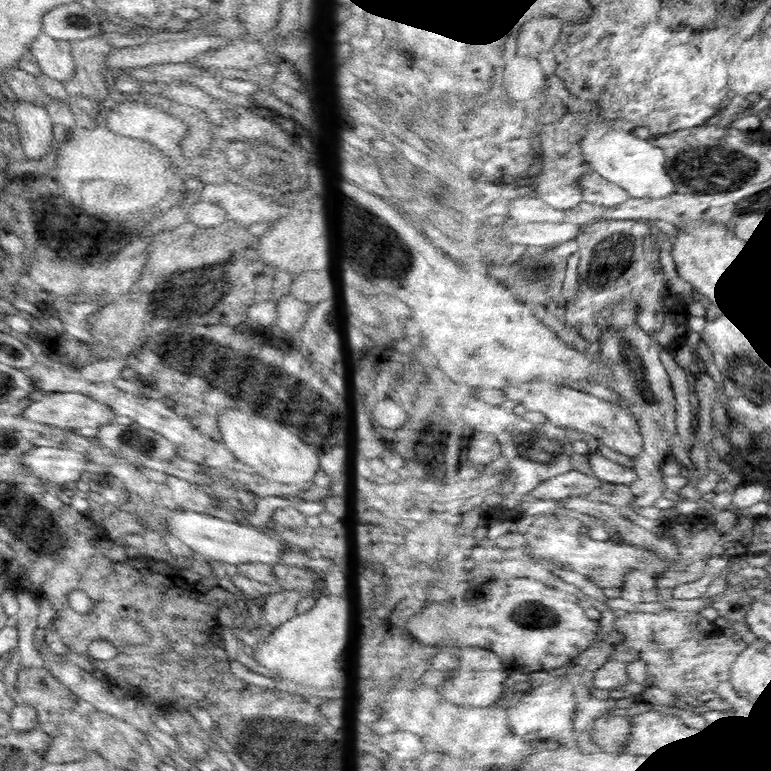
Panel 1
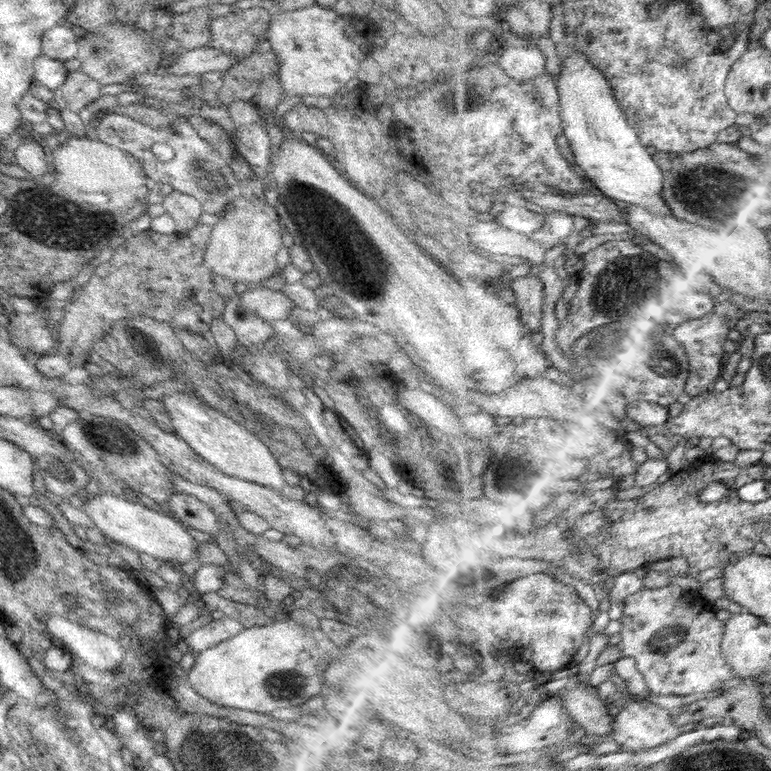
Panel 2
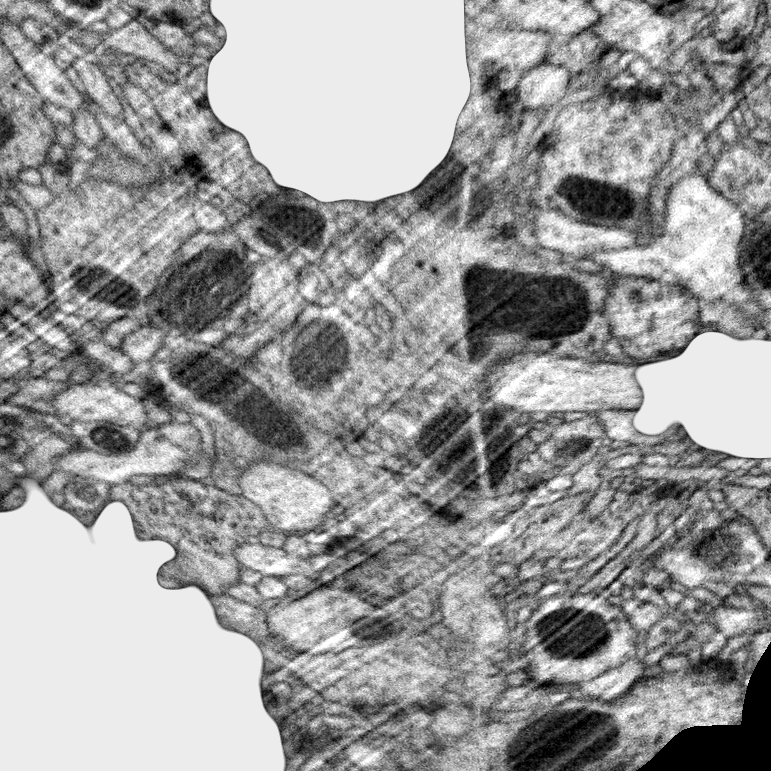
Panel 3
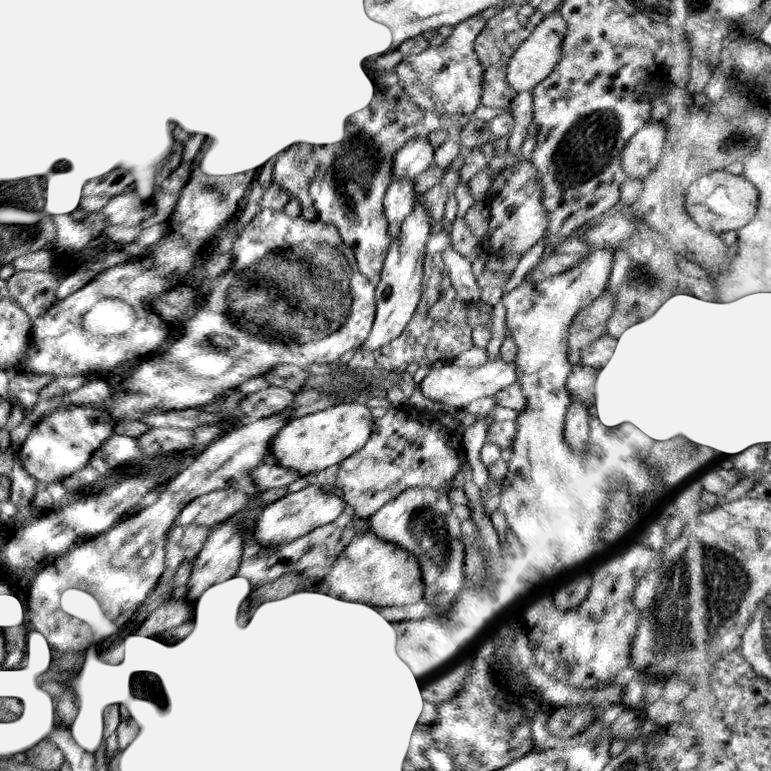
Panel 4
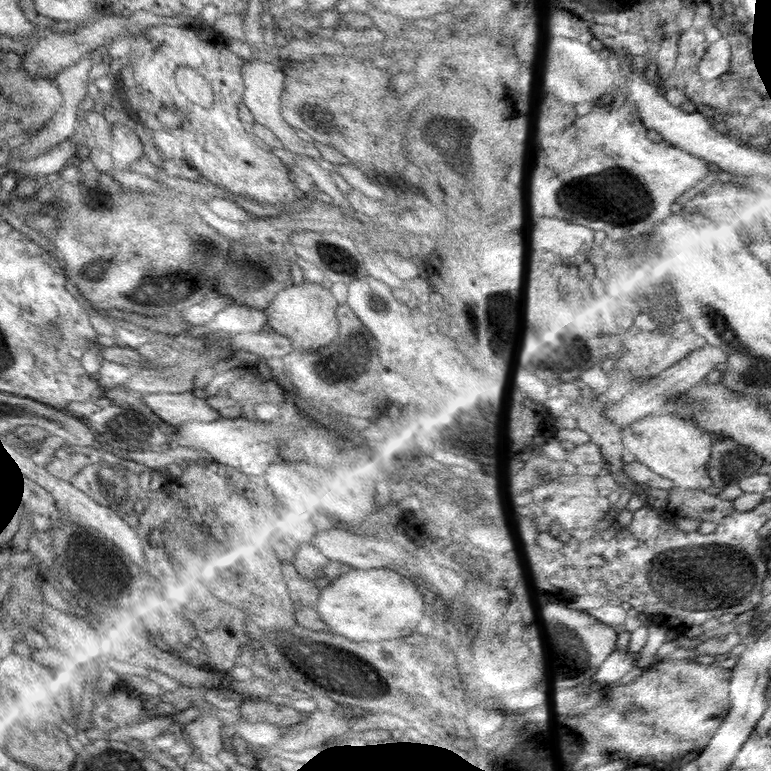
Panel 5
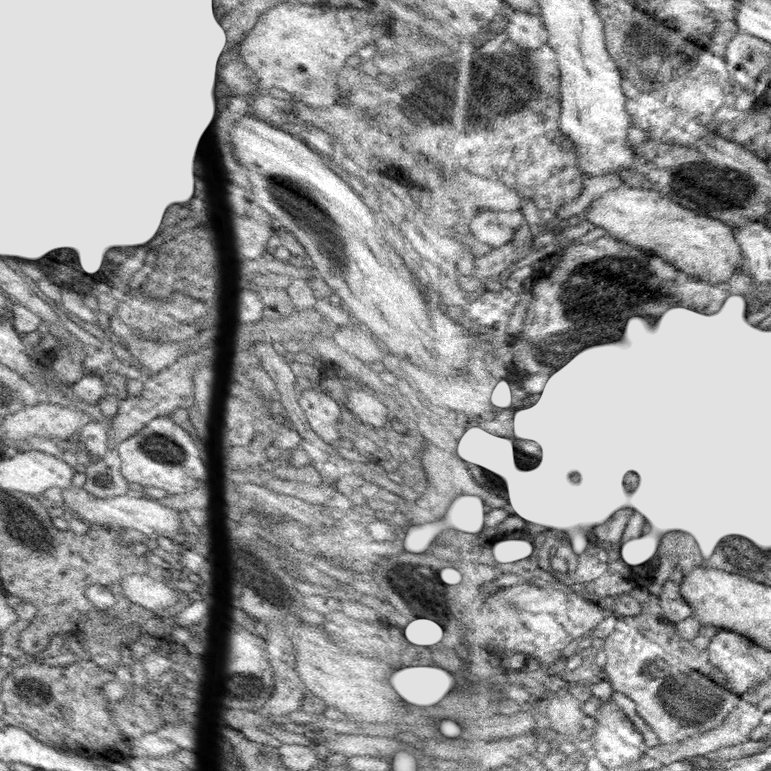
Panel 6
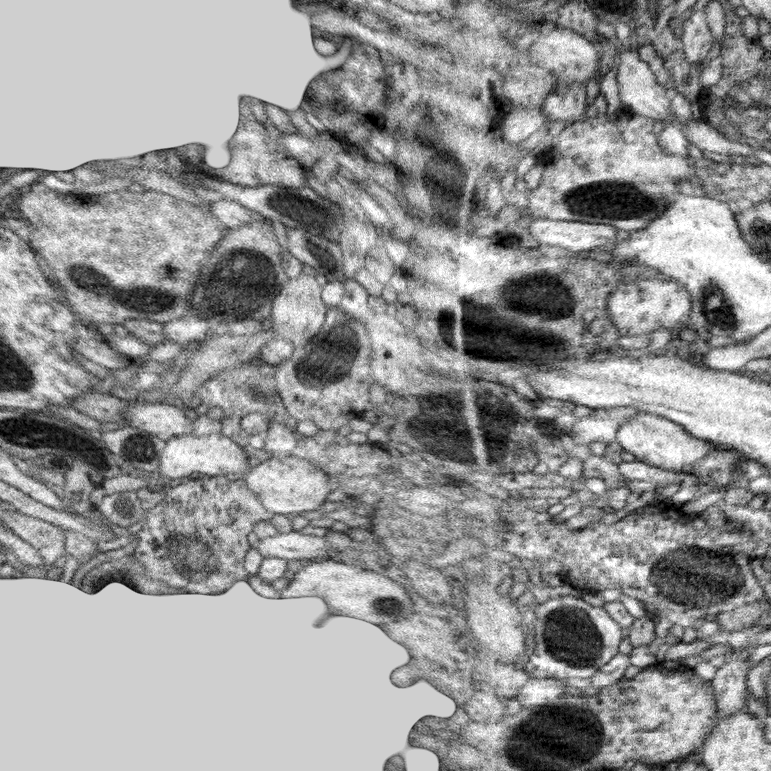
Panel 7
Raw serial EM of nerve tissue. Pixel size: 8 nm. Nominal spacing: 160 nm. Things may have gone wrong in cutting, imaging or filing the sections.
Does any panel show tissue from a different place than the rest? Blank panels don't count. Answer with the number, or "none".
4

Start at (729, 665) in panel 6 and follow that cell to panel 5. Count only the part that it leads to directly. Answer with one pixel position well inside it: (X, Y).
(768, 770)

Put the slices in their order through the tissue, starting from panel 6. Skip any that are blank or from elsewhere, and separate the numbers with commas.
6, 2, 1, 3, 7, 5

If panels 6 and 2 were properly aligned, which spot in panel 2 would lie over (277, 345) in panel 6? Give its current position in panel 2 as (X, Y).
(289, 364)

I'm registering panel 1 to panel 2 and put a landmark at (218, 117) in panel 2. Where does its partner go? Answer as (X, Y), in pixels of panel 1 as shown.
(271, 109)

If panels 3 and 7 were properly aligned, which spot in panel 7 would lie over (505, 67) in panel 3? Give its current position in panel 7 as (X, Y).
(506, 93)

